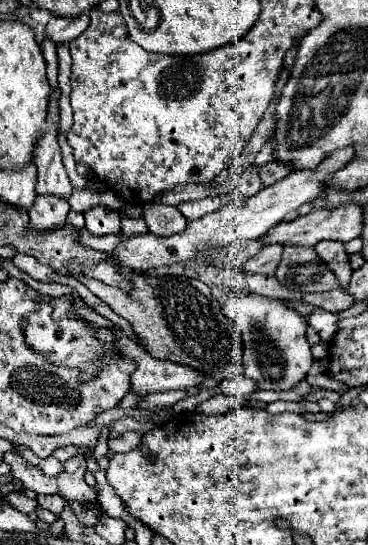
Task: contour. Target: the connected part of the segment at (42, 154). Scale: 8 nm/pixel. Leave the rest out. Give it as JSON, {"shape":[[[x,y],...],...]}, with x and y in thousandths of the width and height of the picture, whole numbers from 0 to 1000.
{"shape":[[[163,165],[136,172],[136,209],[130,209],[130,235],[120,250],[98,264],[98,286],[92,301],[103,308],[103,334],[98,334],[98,356],[136,356],[158,363],[190,363],[196,338],[185,330],[179,308],[168,301],[168,279],[152,257],[158,242],[158,180]]]}

